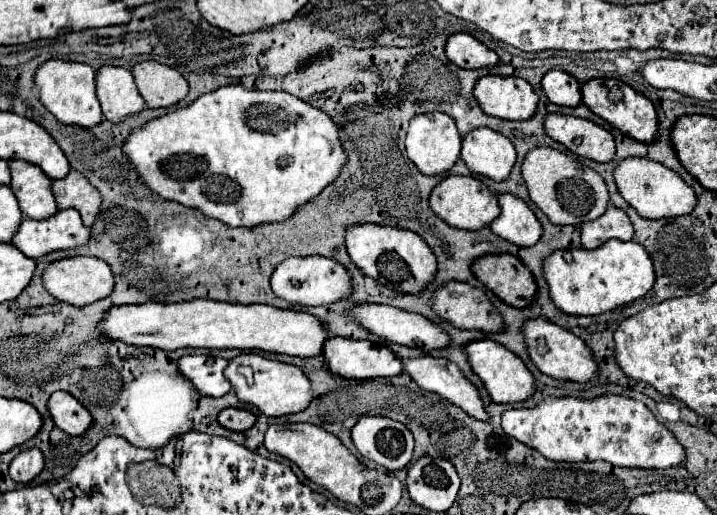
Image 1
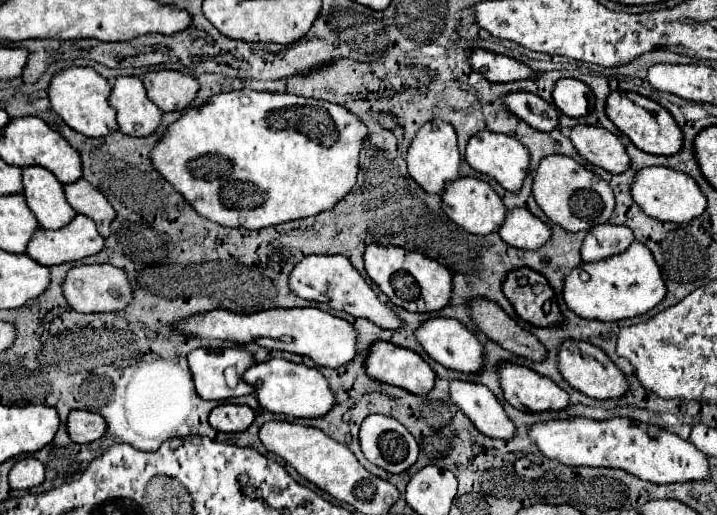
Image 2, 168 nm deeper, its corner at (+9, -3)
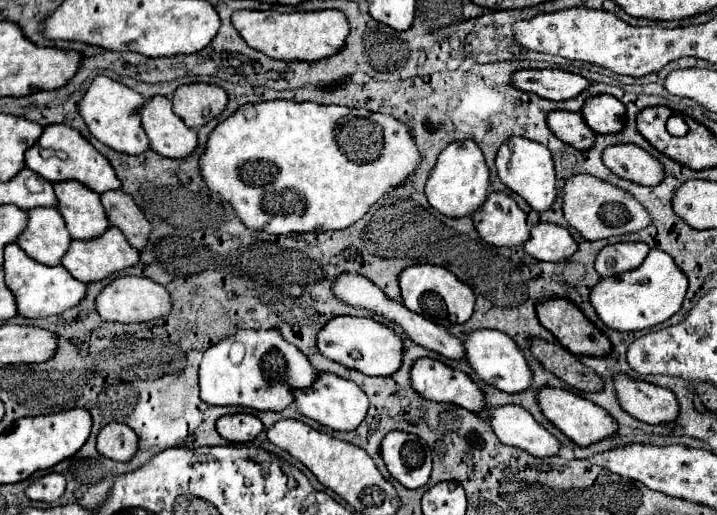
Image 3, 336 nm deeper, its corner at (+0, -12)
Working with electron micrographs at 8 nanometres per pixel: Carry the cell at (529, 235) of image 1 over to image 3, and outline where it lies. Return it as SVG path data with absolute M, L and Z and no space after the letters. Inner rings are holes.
M541 222L531 228L531 238L523 244L523 248L537 260L565 262L577 252L577 242L567 228Z

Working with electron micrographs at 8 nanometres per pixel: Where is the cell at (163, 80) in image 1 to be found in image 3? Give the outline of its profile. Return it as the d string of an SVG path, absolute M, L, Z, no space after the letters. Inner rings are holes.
M215 84L179 86L173 98L173 110L191 128L201 128L217 118L227 106L227 92Z

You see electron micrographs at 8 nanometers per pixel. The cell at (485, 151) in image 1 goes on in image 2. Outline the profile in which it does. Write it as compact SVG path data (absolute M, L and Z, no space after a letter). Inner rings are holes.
M480 131L474 137L470 137L466 145L466 163L478 173L496 179L506 191L518 191L524 181L524 169L528 167L528 151L514 137L492 131Z

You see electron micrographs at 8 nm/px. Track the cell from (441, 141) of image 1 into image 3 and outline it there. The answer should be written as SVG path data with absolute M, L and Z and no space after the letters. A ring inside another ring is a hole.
M471 140L453 142L439 154L437 166L433 168L427 180L425 194L427 194L429 204L435 210L443 212L445 216L451 216L451 218L471 216L483 204L483 200L487 200L489 178L491 178L491 172L485 164L485 156L481 148Z

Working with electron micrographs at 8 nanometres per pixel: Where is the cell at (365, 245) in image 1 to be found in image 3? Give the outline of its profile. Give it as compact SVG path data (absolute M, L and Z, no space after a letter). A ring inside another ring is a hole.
M431 264L409 266L399 274L399 284L401 284L403 306L407 306L411 312L427 316L435 324L451 328L455 324L465 324L473 314L475 306L473 290L467 284L463 284L453 272L447 272L441 266L431 266Z

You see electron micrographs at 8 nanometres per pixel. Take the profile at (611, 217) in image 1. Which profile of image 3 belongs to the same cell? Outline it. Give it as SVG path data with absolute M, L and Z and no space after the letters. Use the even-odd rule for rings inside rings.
M619 242L605 246L595 262L595 270L601 278L619 276L623 272L635 270L647 258L649 246L643 242Z

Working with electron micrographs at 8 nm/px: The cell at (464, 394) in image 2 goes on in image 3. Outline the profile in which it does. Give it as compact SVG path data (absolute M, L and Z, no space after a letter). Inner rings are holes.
M521 406L495 408L491 428L503 444L521 448L531 456L555 456L561 450L561 442Z

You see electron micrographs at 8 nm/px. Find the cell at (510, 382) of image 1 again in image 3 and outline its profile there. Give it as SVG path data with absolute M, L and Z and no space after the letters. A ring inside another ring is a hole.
M543 388L539 392L539 406L543 410L543 414L565 434L569 436L577 446L591 446L595 442L601 442L603 438L611 438L615 434L619 434L619 424L615 422L615 418L603 410L601 406L593 404L591 400L573 394L569 390L561 390L561 388Z

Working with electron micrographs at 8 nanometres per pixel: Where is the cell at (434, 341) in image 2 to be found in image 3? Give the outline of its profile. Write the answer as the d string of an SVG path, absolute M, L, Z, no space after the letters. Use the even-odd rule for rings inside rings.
M477 330L477 332L471 332L467 338L463 338L463 344L467 348L469 364L485 382L497 386L503 392L525 392L531 386L533 372L529 368L529 362L525 354L519 350L517 342L505 332Z

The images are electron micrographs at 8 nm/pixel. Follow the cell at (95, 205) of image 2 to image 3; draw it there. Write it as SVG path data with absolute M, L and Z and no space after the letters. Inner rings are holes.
M111 190L101 194L101 198L111 226L117 226L135 248L147 248L151 222L143 216L143 210L135 204L133 196L121 190Z

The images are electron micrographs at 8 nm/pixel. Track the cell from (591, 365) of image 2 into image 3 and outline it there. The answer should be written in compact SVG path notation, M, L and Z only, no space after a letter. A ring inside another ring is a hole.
M619 374L615 380L615 390L619 394L619 404L641 422L671 424L679 418L677 396L667 388Z

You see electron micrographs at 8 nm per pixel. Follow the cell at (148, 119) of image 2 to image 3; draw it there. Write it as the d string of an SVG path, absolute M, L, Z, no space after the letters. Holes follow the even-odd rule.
M155 96L145 102L141 122L151 140L151 150L165 158L187 158L199 144L197 132L175 116L173 104L165 96Z

